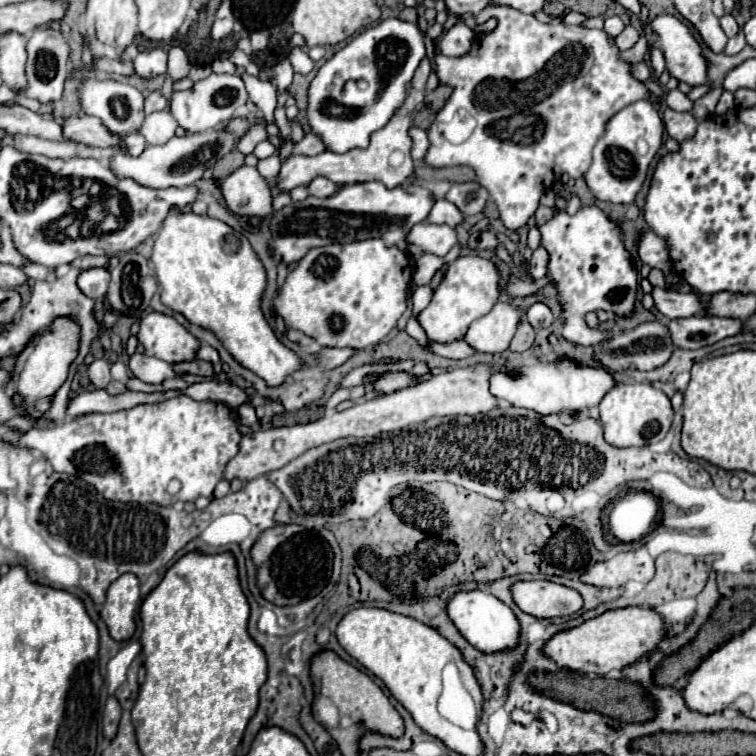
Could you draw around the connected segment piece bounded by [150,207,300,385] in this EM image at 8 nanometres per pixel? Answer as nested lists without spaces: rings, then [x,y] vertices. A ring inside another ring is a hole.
[[[178,207],[170,209],[166,221],[158,229],[150,263],[160,283],[162,303],[172,311],[182,313],[190,323],[214,331],[224,343],[224,347],[234,355],[234,359],[238,359],[246,369],[266,379],[268,385],[280,385],[288,379],[292,371],[300,369],[298,355],[278,341],[272,327],[262,315],[260,297],[266,287],[266,271],[256,253],[252,251],[248,239],[242,233],[234,231],[228,223],[208,215],[196,215],[192,211],[182,213]]]

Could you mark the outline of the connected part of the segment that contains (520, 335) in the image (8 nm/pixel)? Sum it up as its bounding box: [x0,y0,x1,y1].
[510,317,536,352]

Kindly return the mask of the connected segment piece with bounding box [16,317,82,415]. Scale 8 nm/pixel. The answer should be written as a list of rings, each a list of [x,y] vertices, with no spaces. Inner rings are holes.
[[[56,317],[50,325],[50,329],[40,337],[34,353],[28,357],[24,371],[18,379],[18,397],[20,403],[28,413],[40,413],[44,415],[50,411],[52,399],[56,391],[62,387],[62,383],[68,379],[68,371],[72,361],[78,357],[78,341],[80,341],[82,327],[72,317]]]

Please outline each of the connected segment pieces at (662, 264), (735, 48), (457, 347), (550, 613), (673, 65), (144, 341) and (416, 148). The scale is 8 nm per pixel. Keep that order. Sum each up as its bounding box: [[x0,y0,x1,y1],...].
[[638,231,670,275],[724,31,746,55],[424,341,476,359],[510,579,582,617],[652,15,706,85],[138,311,202,365],[410,127,428,161]]

